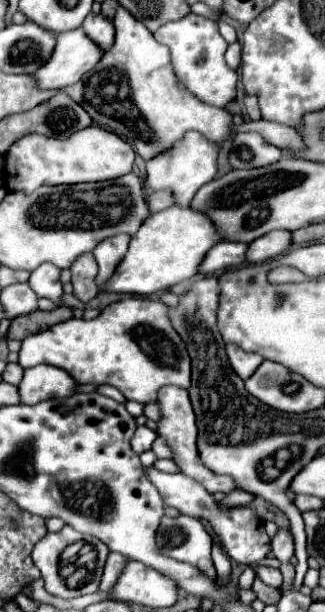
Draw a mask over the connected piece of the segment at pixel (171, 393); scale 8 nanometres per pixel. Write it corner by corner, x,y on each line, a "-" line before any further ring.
164,386
160,390
158,404
160,404
160,410
162,410
162,420
158,422
158,434
164,436
168,440
168,444
172,446
172,450
174,450
174,462
180,466
180,470
186,476
190,476
196,482
200,482
210,494
214,494
214,492
230,494
236,488
236,482
232,482
232,478
228,478
228,476
218,476
212,470
208,470
202,464
200,456
198,456
198,448
196,448
198,428
196,428
196,416
194,416
188,392
184,388
178,388
178,386

